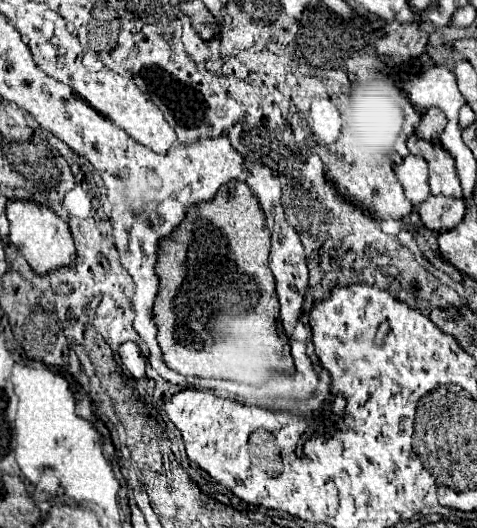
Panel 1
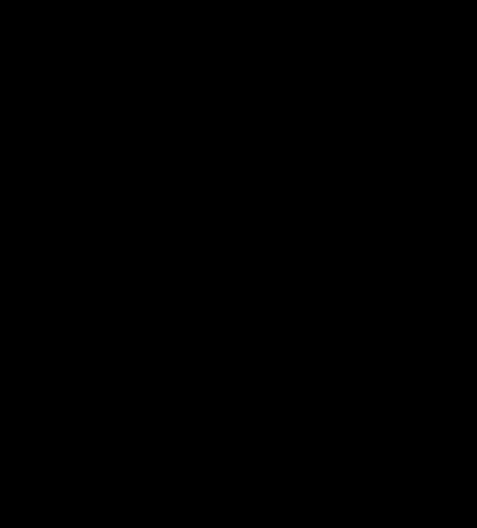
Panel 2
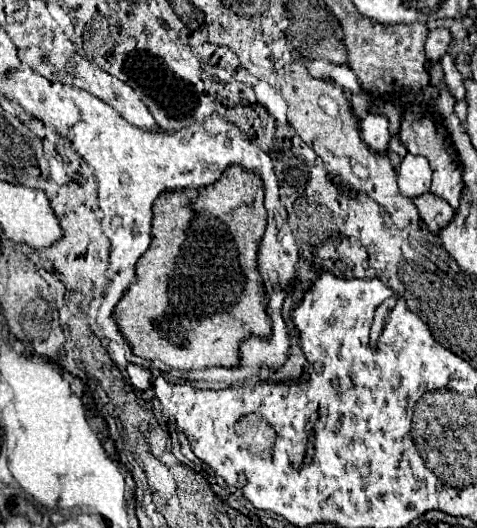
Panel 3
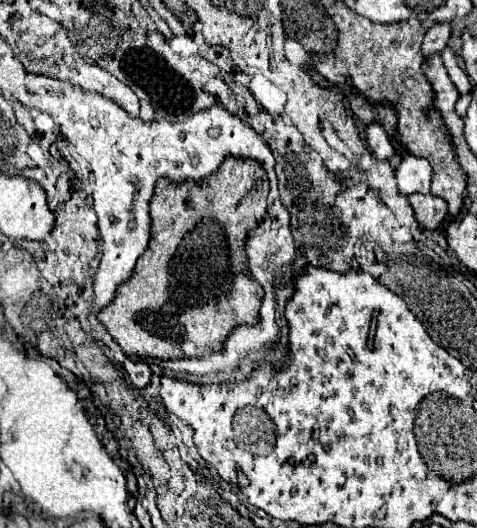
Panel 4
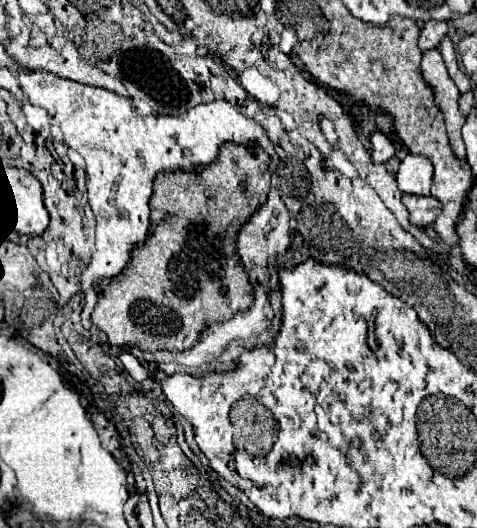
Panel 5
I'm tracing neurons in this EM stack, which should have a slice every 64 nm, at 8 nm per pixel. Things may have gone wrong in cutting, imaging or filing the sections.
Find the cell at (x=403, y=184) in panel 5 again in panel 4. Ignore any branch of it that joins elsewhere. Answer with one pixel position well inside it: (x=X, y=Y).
(x=414, y=175)

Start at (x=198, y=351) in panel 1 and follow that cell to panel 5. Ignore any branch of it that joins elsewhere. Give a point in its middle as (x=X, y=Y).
(x=189, y=276)

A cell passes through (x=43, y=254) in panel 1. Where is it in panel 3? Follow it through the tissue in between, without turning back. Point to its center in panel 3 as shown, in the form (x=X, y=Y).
(x=27, y=217)

